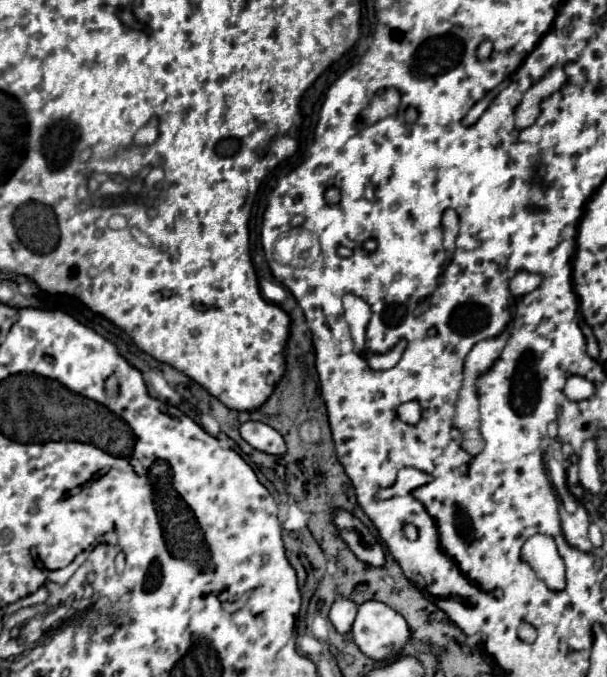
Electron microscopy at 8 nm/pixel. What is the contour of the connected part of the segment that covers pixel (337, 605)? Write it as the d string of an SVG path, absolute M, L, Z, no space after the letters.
M340 597L332 603L328 617L330 617L330 621L338 633L348 633L352 629L356 613L358 613L358 605L352 599Z

